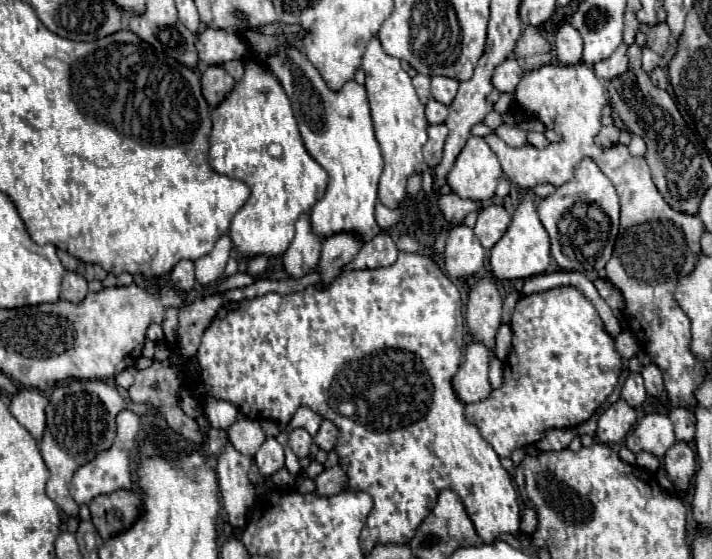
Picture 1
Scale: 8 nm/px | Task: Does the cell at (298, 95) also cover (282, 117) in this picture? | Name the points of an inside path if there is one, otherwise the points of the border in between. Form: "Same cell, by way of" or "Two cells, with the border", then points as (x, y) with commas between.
Two cells, with the border (268, 68), (285, 90), (291, 102), (305, 149), (327, 172), (327, 183)

